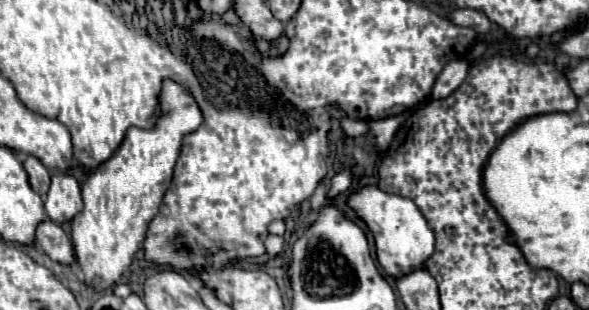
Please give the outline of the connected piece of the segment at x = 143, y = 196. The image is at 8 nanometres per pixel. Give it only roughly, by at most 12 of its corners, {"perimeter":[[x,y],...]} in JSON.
{"perimeter":[[165,78],[81,190],[71,238],[85,284],[113,286],[145,240],[183,138],[203,122]]}

